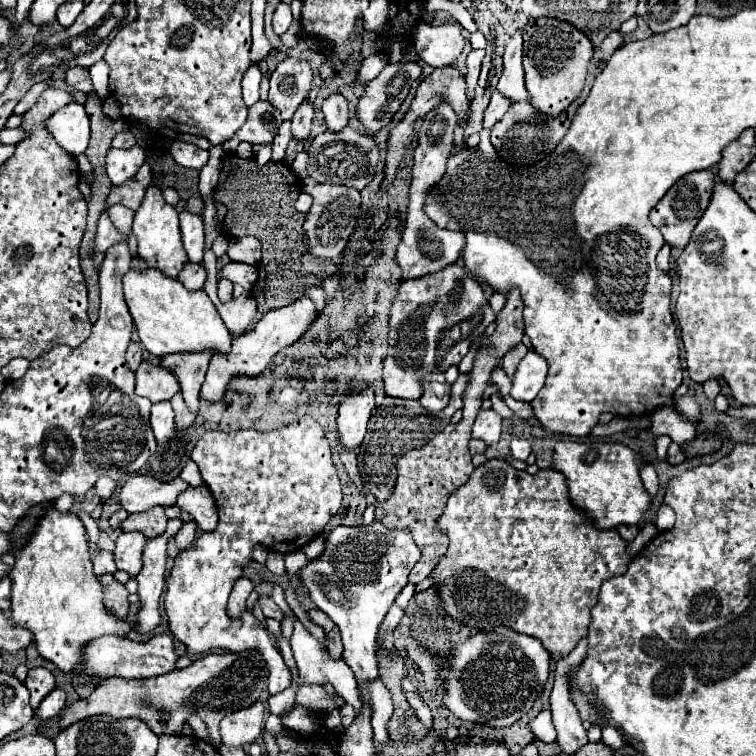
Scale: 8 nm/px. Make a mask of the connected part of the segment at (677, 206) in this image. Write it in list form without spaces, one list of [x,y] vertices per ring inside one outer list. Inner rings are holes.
[[[708,168],[708,170],[698,170],[698,172],[692,172],[692,174],[686,174],[684,178],[680,178],[680,182],[676,182],[664,194],[664,198],[650,212],[650,222],[662,232],[664,240],[672,248],[684,250],[684,246],[688,244],[694,226],[698,224],[698,220],[702,218],[702,212],[708,206],[708,198],[712,194],[712,182],[714,182],[714,178],[716,178],[716,168]]]

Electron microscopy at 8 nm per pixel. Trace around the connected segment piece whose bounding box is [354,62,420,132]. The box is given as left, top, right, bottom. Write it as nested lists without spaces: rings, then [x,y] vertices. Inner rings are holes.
[[[416,62],[386,64],[386,68],[374,80],[370,80],[366,84],[366,88],[364,88],[364,92],[362,92],[362,96],[360,96],[358,104],[356,104],[356,112],[354,114],[356,114],[358,122],[362,124],[362,128],[366,132],[378,132],[380,128],[384,128],[392,120],[394,112],[400,108],[404,98],[408,96],[412,82],[416,82],[418,76],[420,76],[420,66]],[[404,90],[406,90],[406,94],[404,94]]]

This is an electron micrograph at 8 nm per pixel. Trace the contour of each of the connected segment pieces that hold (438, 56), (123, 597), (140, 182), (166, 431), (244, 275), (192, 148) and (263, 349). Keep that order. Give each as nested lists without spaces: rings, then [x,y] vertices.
[[[418,22],[412,30],[414,50],[416,54],[434,68],[450,66],[462,52],[466,40],[462,36],[462,28],[458,24],[440,24],[430,26]]]
[[[110,574],[100,576],[98,580],[104,588],[104,608],[108,610],[108,614],[114,618],[124,618],[128,612],[128,590],[124,588],[124,584],[116,582]]]
[[[142,164],[142,168],[136,172],[134,178],[130,178],[128,182],[120,184],[120,186],[112,186],[112,190],[106,196],[104,206],[112,206],[112,204],[124,204],[130,210],[138,210],[142,204],[142,198],[148,190],[148,186],[152,184],[152,172],[148,164]]]
[[[160,402],[160,404],[152,406],[150,424],[152,424],[158,444],[166,444],[168,440],[174,438],[176,422],[174,422],[174,410],[172,410],[170,402]]]
[[[230,262],[230,264],[222,266],[222,270],[220,270],[220,278],[228,278],[234,284],[242,284],[244,290],[250,290],[254,286],[256,276],[258,276],[256,266],[241,262]]]
[[[174,142],[170,146],[170,154],[172,158],[186,168],[194,168],[200,170],[206,162],[208,162],[208,150],[198,148],[196,144],[184,144],[184,142]]]
[[[302,298],[302,300],[296,300],[296,302],[288,304],[288,306],[284,306],[284,308],[270,310],[268,314],[264,314],[264,318],[256,322],[252,332],[246,332],[246,334],[234,338],[232,354],[228,354],[228,358],[220,358],[218,354],[214,354],[210,358],[206,380],[204,380],[202,390],[200,390],[200,400],[208,402],[208,404],[222,402],[226,392],[228,392],[228,386],[230,386],[230,382],[234,378],[238,378],[238,376],[248,376],[248,378],[258,376],[270,364],[274,354],[278,354],[282,348],[294,344],[306,332],[308,324],[314,320],[316,312],[318,310],[312,304],[312,300]]]

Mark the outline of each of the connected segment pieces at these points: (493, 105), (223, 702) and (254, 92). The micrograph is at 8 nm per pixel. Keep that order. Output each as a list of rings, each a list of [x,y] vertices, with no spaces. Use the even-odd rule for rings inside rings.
[[[494,92],[494,94],[492,94],[490,104],[488,104],[486,112],[484,112],[482,128],[484,128],[484,130],[492,130],[492,128],[494,128],[494,124],[496,124],[496,122],[506,114],[506,110],[510,108],[510,104],[512,104],[512,102],[508,102],[502,94]]]
[[[246,650],[242,654],[208,654],[188,668],[172,670],[164,676],[154,676],[146,680],[124,680],[124,678],[108,678],[98,682],[96,690],[84,698],[74,702],[70,708],[62,712],[62,728],[68,728],[70,724],[96,716],[96,714],[110,714],[116,718],[124,716],[136,716],[144,720],[152,730],[160,734],[180,734],[184,722],[188,716],[198,714],[206,724],[210,738],[216,746],[220,746],[218,736],[218,724],[224,716],[252,706],[262,692],[266,690],[266,678],[268,670],[262,660],[262,654],[258,650]]]
[[[252,64],[248,68],[248,72],[244,74],[242,80],[242,92],[244,92],[244,102],[246,106],[252,106],[258,100],[258,84],[262,80],[262,72],[258,68],[258,64]]]

